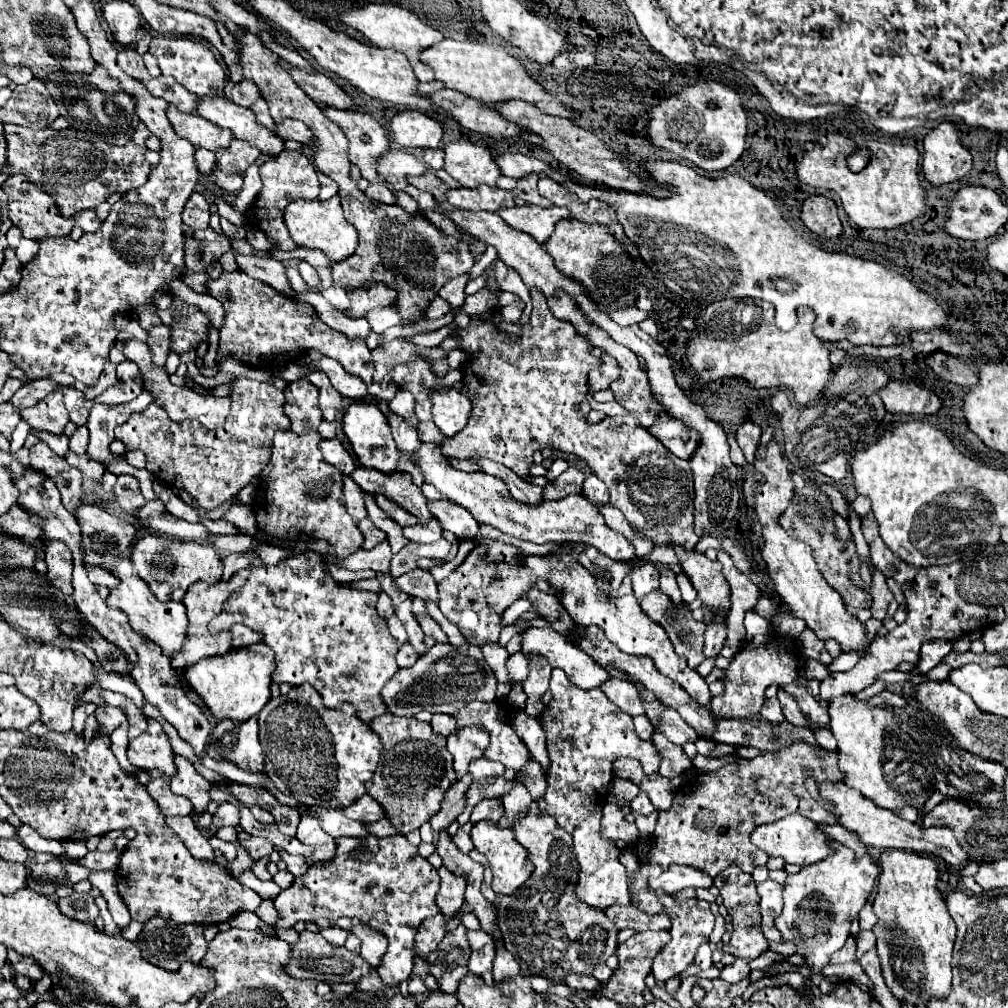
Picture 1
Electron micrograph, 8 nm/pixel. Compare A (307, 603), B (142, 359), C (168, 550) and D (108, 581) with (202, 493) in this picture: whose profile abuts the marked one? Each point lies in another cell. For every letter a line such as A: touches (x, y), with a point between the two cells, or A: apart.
A: apart
B: touches (196, 418)
C: apart
D: apart

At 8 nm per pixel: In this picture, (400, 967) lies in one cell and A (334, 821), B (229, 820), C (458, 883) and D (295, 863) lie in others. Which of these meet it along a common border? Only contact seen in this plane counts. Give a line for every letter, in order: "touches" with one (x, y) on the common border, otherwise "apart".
A: touches (353, 837)
B: apart
C: touches (437, 890)
D: touches (303, 874)

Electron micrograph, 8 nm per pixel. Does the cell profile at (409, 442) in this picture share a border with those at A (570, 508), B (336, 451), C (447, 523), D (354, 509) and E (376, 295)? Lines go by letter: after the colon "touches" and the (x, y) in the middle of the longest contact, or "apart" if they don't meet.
A: touches (415, 455)
B: apart
C: apart
D: apart
E: apart

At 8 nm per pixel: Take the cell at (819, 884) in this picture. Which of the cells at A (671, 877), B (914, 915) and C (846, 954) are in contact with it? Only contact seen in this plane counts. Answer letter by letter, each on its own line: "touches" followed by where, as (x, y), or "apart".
A: apart
B: touches (877, 877)
C: touches (838, 950)

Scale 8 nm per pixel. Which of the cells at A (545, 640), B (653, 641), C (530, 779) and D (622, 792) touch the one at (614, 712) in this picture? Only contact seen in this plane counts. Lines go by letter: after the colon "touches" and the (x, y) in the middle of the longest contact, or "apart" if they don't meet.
A: touches (572, 682)
B: apart
C: touches (546, 784)
D: touches (609, 783)

